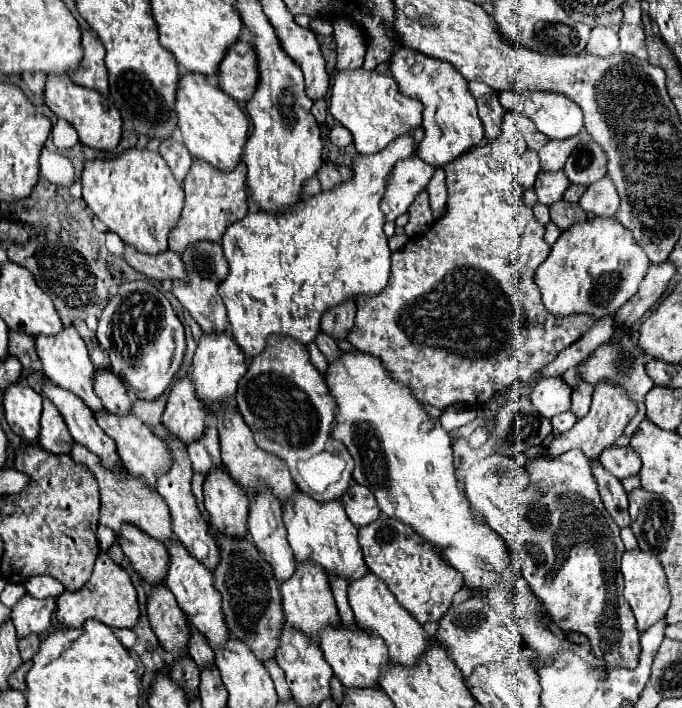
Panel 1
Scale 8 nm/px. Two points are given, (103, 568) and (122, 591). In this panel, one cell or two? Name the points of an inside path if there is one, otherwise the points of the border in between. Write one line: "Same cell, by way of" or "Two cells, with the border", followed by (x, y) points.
Same cell, by way of (110, 580)

